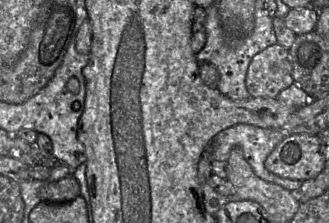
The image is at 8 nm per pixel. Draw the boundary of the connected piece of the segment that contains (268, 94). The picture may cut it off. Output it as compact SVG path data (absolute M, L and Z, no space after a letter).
M279 44L255 55L246 76L251 98L278 98L280 92L294 84L290 54Z

